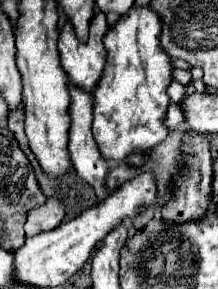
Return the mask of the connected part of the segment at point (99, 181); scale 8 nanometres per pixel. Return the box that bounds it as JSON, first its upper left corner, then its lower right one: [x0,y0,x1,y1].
[69,84,111,200]

